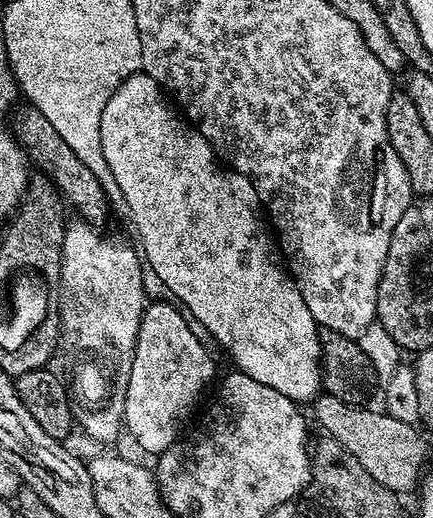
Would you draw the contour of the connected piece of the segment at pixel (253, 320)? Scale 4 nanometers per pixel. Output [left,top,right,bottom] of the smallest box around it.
[101,72,323,404]

